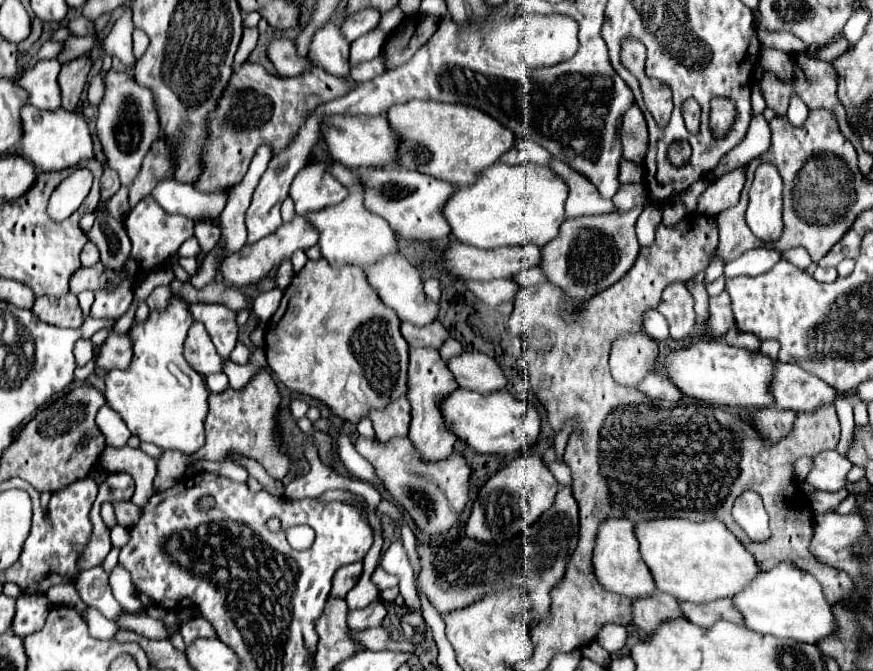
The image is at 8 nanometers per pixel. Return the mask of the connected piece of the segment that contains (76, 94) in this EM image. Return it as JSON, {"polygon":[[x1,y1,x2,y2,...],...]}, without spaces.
{"polygon":[[88,54,78,56,70,64,62,66,58,84,62,90,62,108,74,112,78,102,82,102,82,92,88,86,88,72,92,68,92,58]]}

